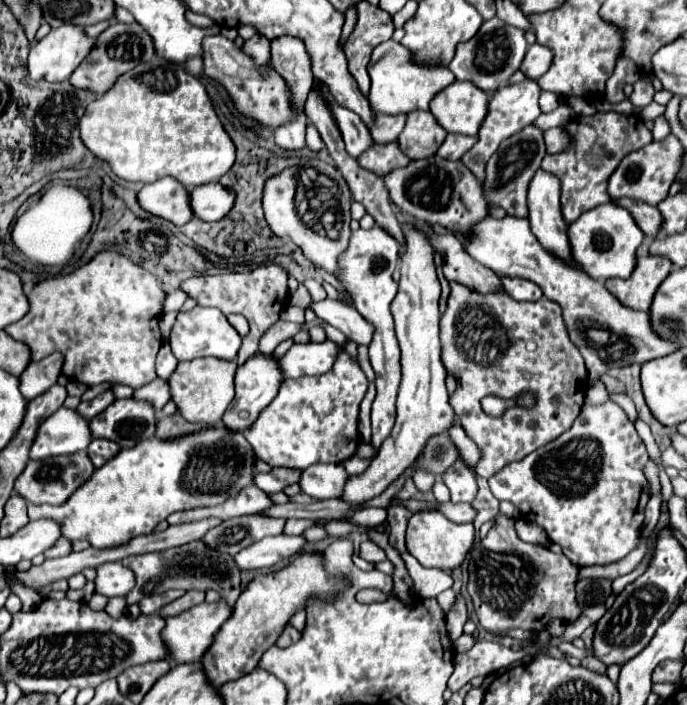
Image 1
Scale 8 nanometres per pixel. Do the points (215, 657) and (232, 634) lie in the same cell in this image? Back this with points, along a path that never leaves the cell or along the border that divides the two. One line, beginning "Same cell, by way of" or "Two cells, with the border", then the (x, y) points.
Same cell, by way of (221, 644)

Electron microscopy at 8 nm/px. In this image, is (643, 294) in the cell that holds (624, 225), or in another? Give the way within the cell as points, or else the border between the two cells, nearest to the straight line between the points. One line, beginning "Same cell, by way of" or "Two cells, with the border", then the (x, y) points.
Two cells, with the border (604, 282), (612, 278), (628, 279), (631, 276), (636, 265), (636, 252), (644, 241), (644, 233)

